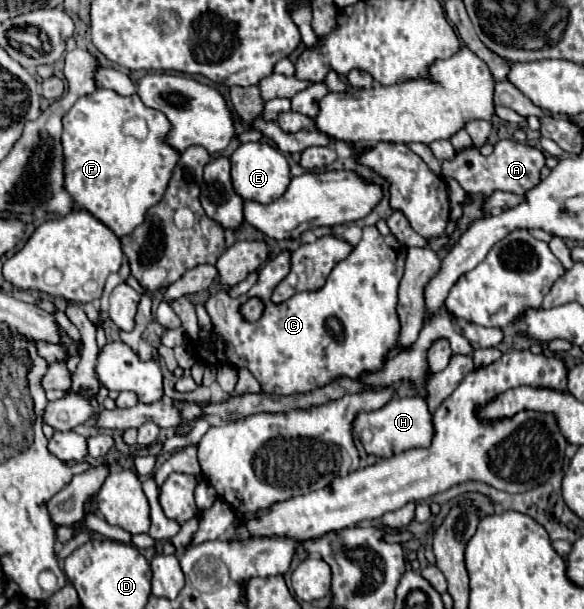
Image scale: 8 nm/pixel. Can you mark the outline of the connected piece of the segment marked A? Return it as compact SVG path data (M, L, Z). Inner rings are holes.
M513 139L499 141L495 145L495 151L491 155L481 155L477 147L461 149L455 153L453 159L441 161L441 173L443 177L453 177L467 193L479 193L483 197L489 197L493 191L511 191L511 193L527 193L539 183L539 171L545 165L543 151L517 143Z

